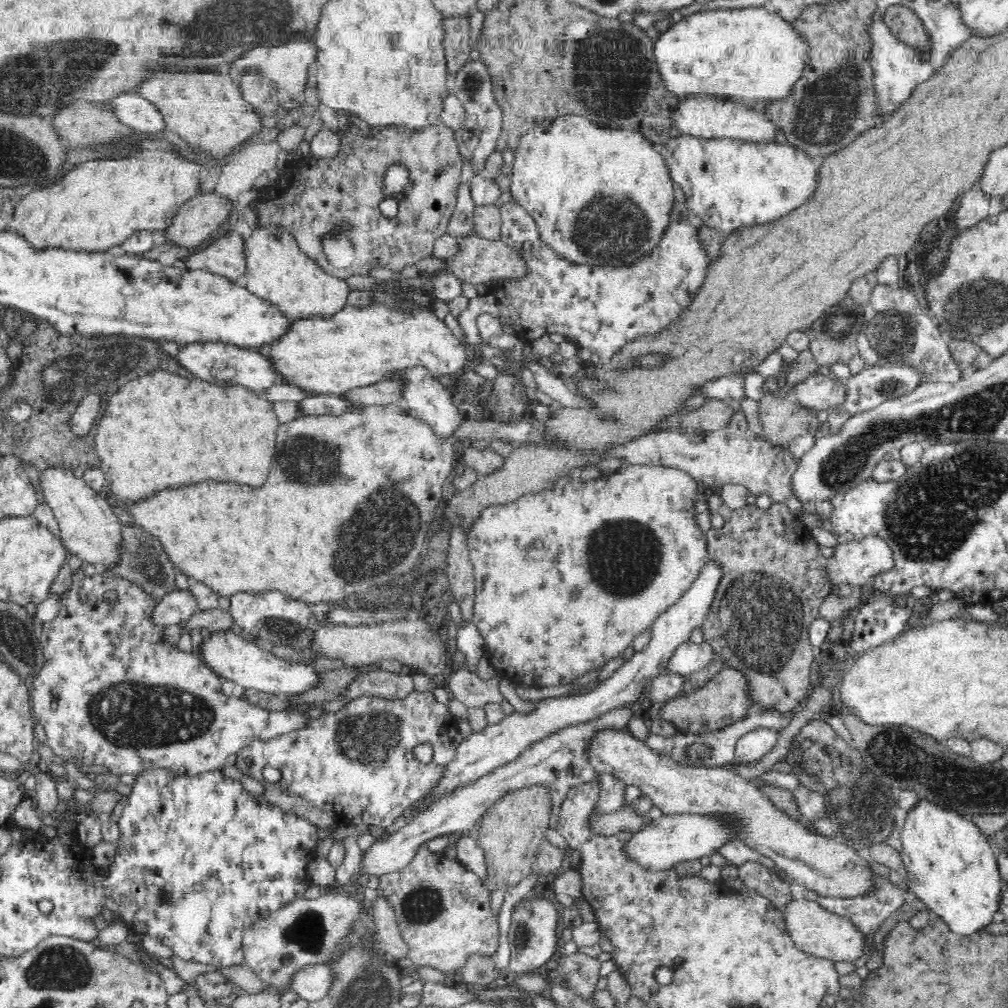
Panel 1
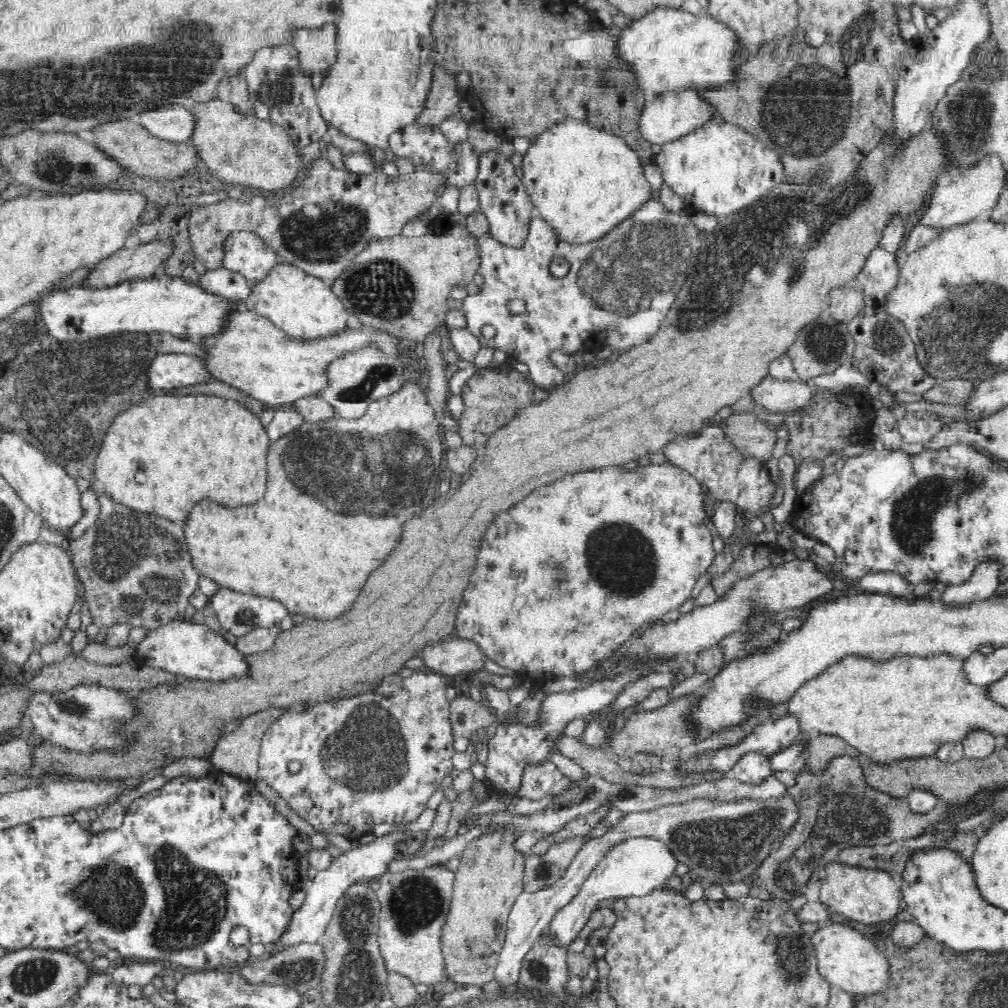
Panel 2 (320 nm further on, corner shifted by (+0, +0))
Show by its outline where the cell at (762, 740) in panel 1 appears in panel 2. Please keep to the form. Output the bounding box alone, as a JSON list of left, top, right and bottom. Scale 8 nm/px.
[729,752,773,783]

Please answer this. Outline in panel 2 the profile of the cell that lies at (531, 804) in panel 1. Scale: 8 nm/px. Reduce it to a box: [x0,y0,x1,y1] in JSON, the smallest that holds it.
[441,827,526,988]

